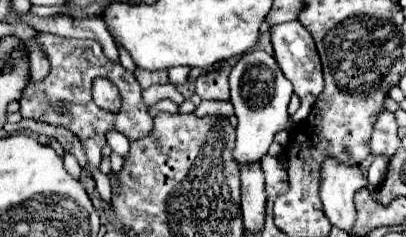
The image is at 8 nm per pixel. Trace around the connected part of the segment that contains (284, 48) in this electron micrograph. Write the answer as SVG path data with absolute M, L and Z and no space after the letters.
M292 20L292 22L286 22L286 24L272 26L272 28L270 28L270 34L272 34L274 58L276 58L278 66L282 68L284 76L292 82L294 92L300 96L300 108L298 108L296 114L292 116L292 120L294 120L296 124L300 124L300 122L310 114L310 108L314 106L316 98L318 98L318 96L322 94L322 90L324 90L322 64L320 64L316 46L314 46L314 38L310 36L310 32L308 32L298 20Z

